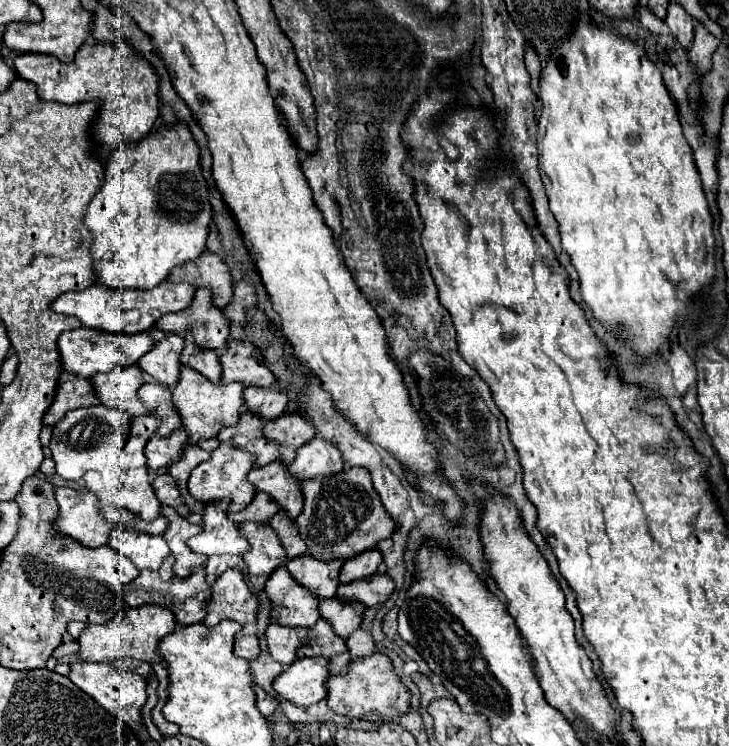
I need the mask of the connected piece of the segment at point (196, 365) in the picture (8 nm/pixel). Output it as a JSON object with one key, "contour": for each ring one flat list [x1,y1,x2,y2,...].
{"contour":[[185,334,183,340,185,340,185,348,179,358,181,364,197,370,209,382,217,384,221,380,221,364,219,364,217,350,199,350,199,346,195,346,191,334]]}

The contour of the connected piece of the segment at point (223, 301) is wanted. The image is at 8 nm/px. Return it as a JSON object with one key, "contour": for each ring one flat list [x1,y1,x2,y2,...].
{"contour":[[205,252,197,260,175,268,169,274,169,280,175,284,187,282,193,288,209,288,213,292,213,306,219,310,223,310,233,298,229,268,217,254,211,252]]}

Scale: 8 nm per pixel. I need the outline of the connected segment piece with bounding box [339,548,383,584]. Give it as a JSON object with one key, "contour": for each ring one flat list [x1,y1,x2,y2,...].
{"contour":[[367,550,355,558,349,558,341,572,339,572,339,582,341,584,349,584,349,582,355,582,355,580,361,580,361,578,369,578,377,572,379,564,381,564,381,554,379,550]]}

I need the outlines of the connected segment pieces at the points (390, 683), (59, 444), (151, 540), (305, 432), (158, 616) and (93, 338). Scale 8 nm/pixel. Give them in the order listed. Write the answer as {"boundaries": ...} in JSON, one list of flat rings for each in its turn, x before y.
{"boundaries":[[[375,652,367,658,351,660,343,674,327,678,327,706,347,718,385,722,399,714,405,714,409,708,409,700,411,694,393,672,391,660,381,652]],[[89,406,69,410,55,426,49,442,55,470,65,480,79,480,87,470,103,470,113,454,121,452,129,436,129,416,123,410]],[[113,528,109,544,127,556,139,570,159,570,163,558,171,552,163,536,151,536,129,528]],[[285,414,277,420,263,424,263,436,269,442,275,442,279,446,279,462,289,466,295,458,295,450,315,436,313,424,299,416,299,414]],[[147,604,141,608,129,608,123,616,115,616,105,624,89,624,81,636,79,642,79,656,85,662,113,662,117,658,137,658,149,664,161,662,157,656,157,642,163,638,163,634,169,634,175,628,175,618,171,610,155,604]],[[77,328,77,330,63,332,57,338,57,346,59,346,59,356,61,356,61,368,65,372,71,372,71,374,83,376,83,378,91,378,93,374,107,372,115,366,137,364,139,358,153,348,153,338,147,332,127,338,127,334,99,334,99,330]]]}

